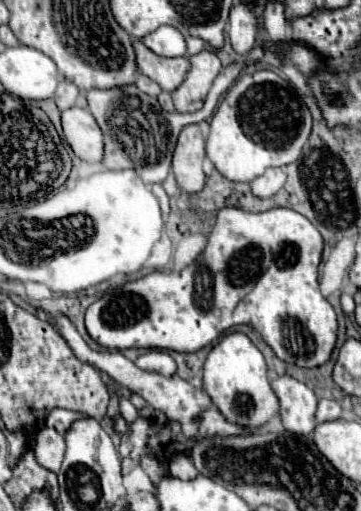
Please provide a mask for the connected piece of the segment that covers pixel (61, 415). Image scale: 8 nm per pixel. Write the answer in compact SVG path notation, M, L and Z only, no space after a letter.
M53 409L53 411L47 415L45 423L47 423L49 427L55 427L61 435L65 435L65 433L71 429L71 425L73 425L75 421L79 421L79 419L87 419L87 415L85 415L85 413L77 413L77 411L67 411L67 409Z

